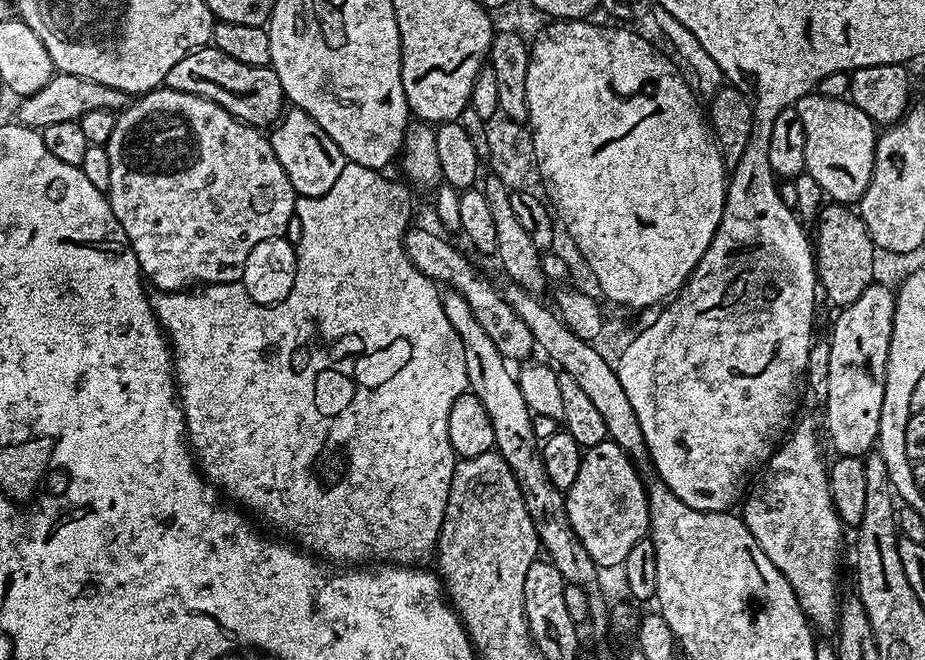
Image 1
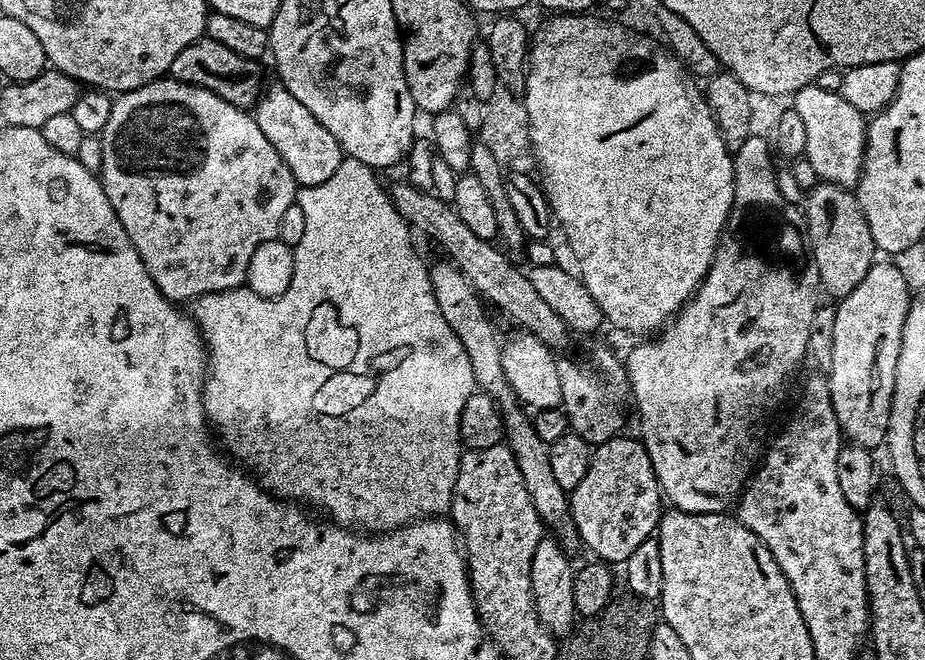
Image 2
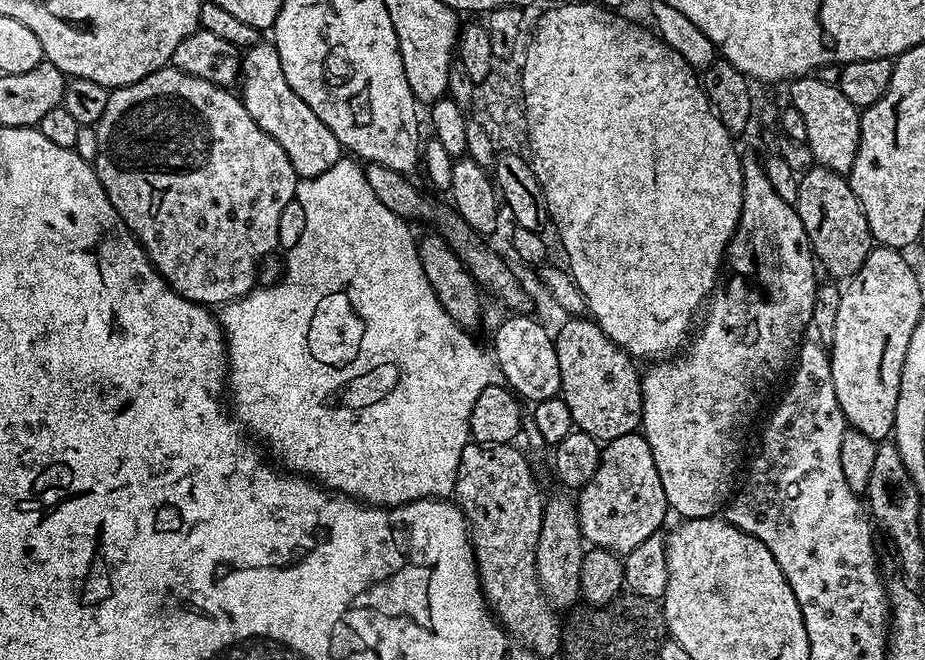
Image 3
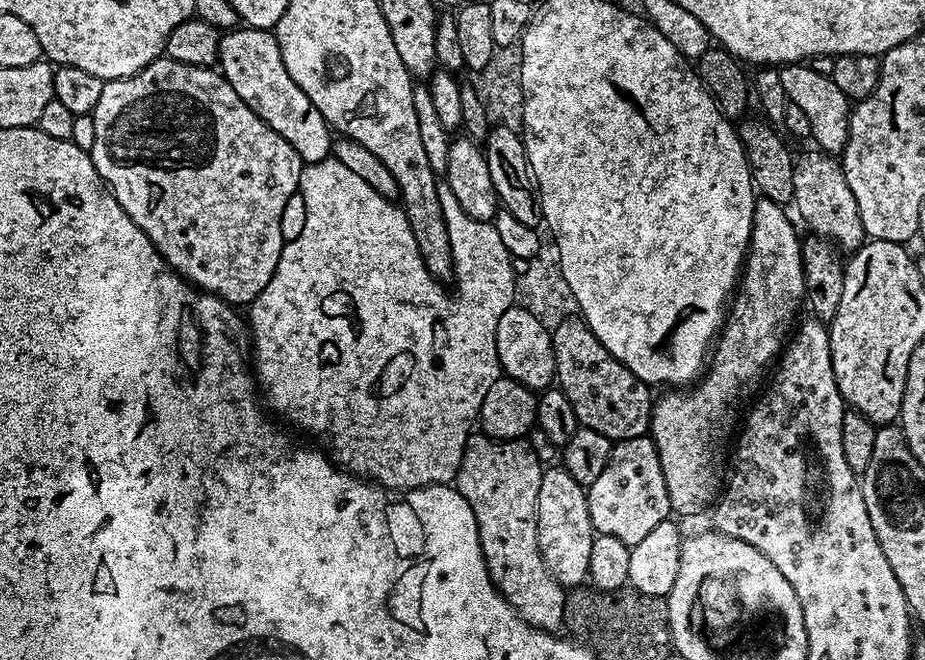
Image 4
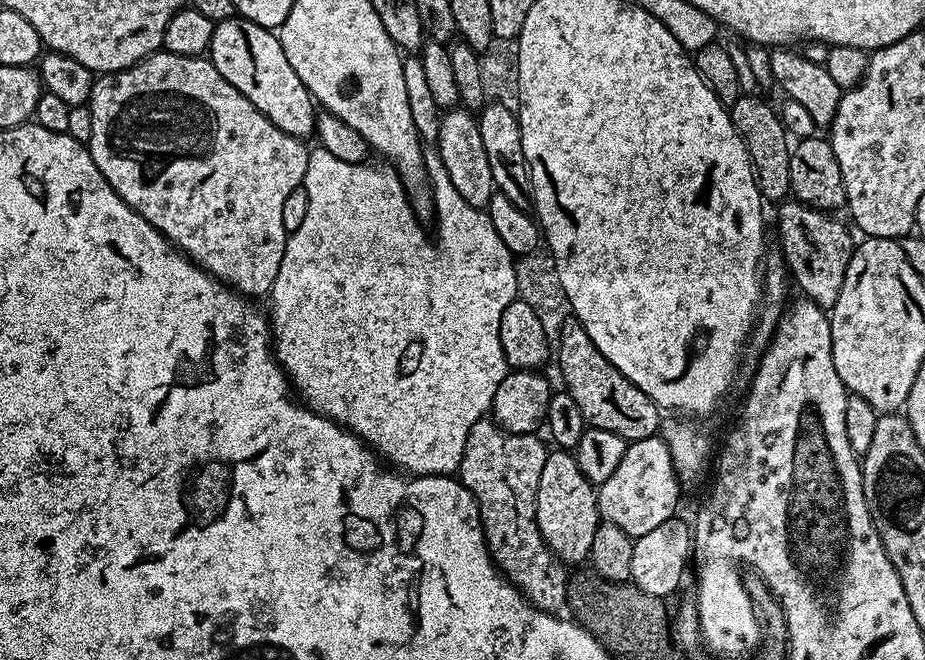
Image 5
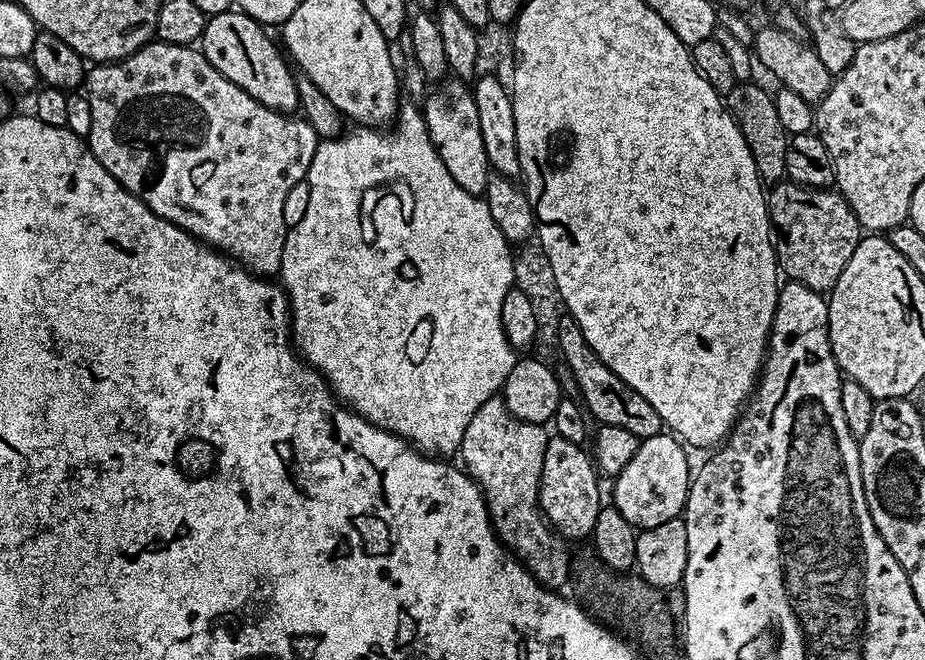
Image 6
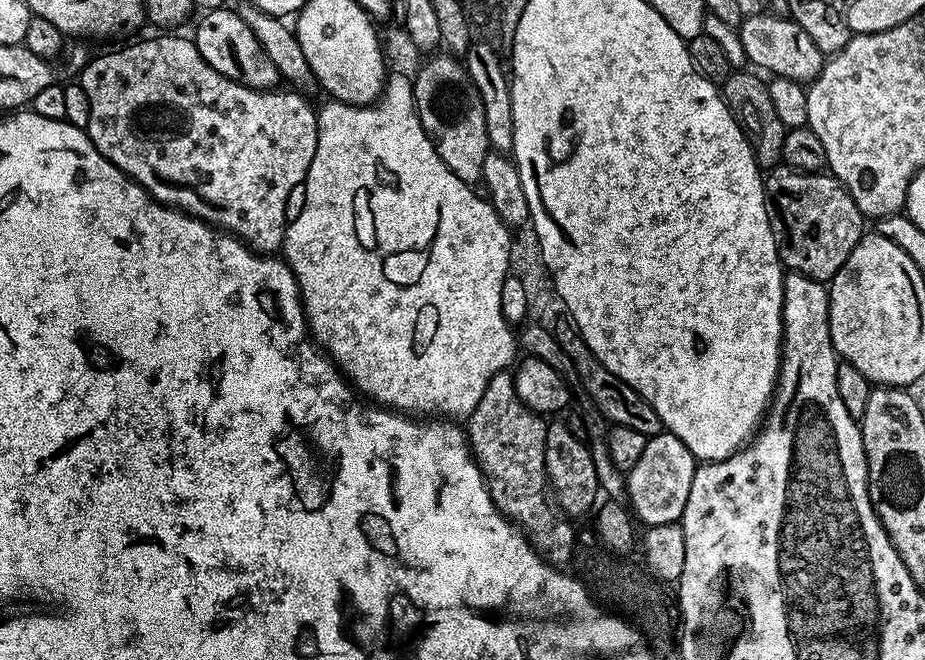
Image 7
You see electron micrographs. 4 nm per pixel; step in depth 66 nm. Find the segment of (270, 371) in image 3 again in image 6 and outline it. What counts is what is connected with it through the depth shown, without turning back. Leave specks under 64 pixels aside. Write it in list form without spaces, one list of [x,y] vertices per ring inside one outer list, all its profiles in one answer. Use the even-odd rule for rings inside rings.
[[[412,102],[401,103],[395,124],[396,132],[360,126],[355,129],[357,132],[345,131],[335,138],[324,138],[317,143],[306,177],[308,205],[300,221],[288,229],[288,237],[282,246],[278,280],[288,296],[295,351],[305,364],[312,365],[327,380],[336,399],[358,413],[363,420],[393,432],[395,436],[404,437],[411,447],[421,453],[444,458],[449,455],[447,452],[459,453],[466,426],[470,426],[470,418],[478,414],[478,406],[482,406],[482,402],[503,389],[510,370],[516,365],[517,353],[502,330],[502,298],[506,298],[516,279],[514,252],[502,230],[498,230],[483,198],[466,194],[466,190],[462,190],[462,186],[450,178],[450,170],[442,166],[442,158],[430,142],[430,134],[417,105]]]

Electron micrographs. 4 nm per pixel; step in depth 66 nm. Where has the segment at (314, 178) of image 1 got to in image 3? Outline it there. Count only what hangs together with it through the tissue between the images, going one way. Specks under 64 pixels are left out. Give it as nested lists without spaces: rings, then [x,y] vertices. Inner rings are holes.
[[[275,43],[254,44],[243,53],[243,84],[242,99],[250,118],[254,118],[260,129],[270,134],[282,150],[286,150],[286,158],[290,158],[290,166],[294,166],[297,177],[317,176],[341,160],[342,149],[338,138],[334,138],[326,122],[322,122],[322,118],[318,118],[318,114],[314,114],[314,110],[310,110],[310,106],[306,106],[294,90],[290,90],[290,82],[286,82],[286,74],[282,74],[282,62]]]

